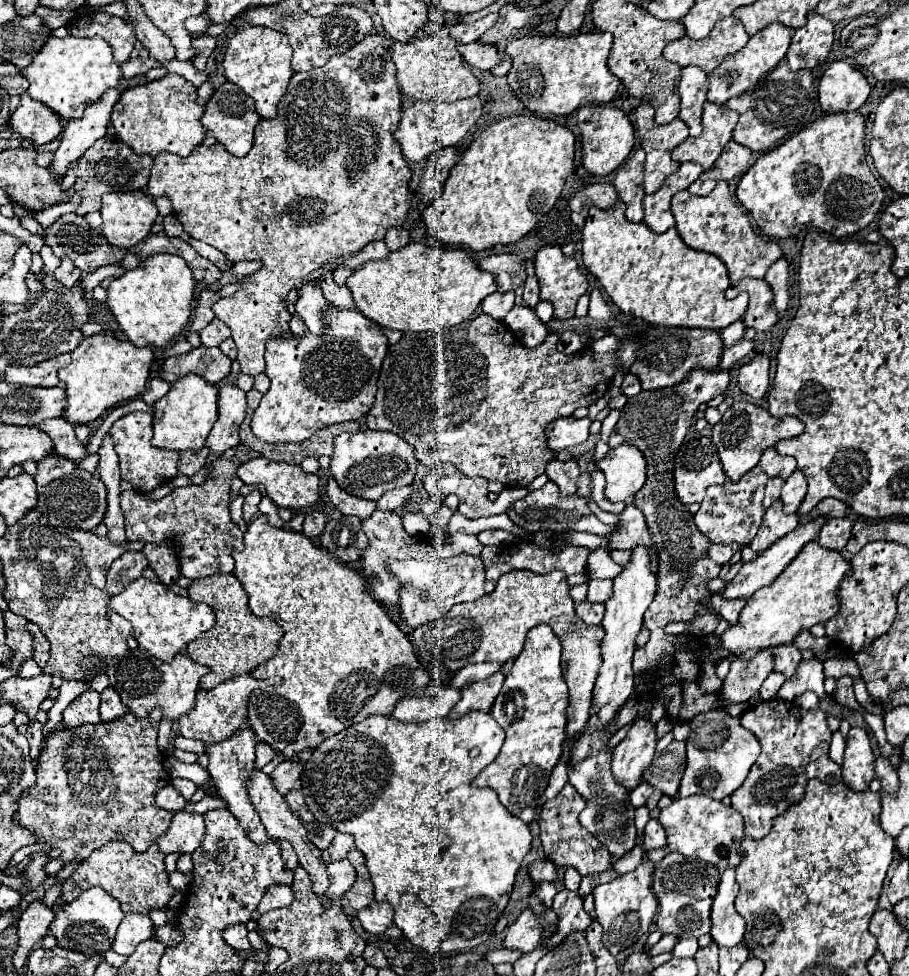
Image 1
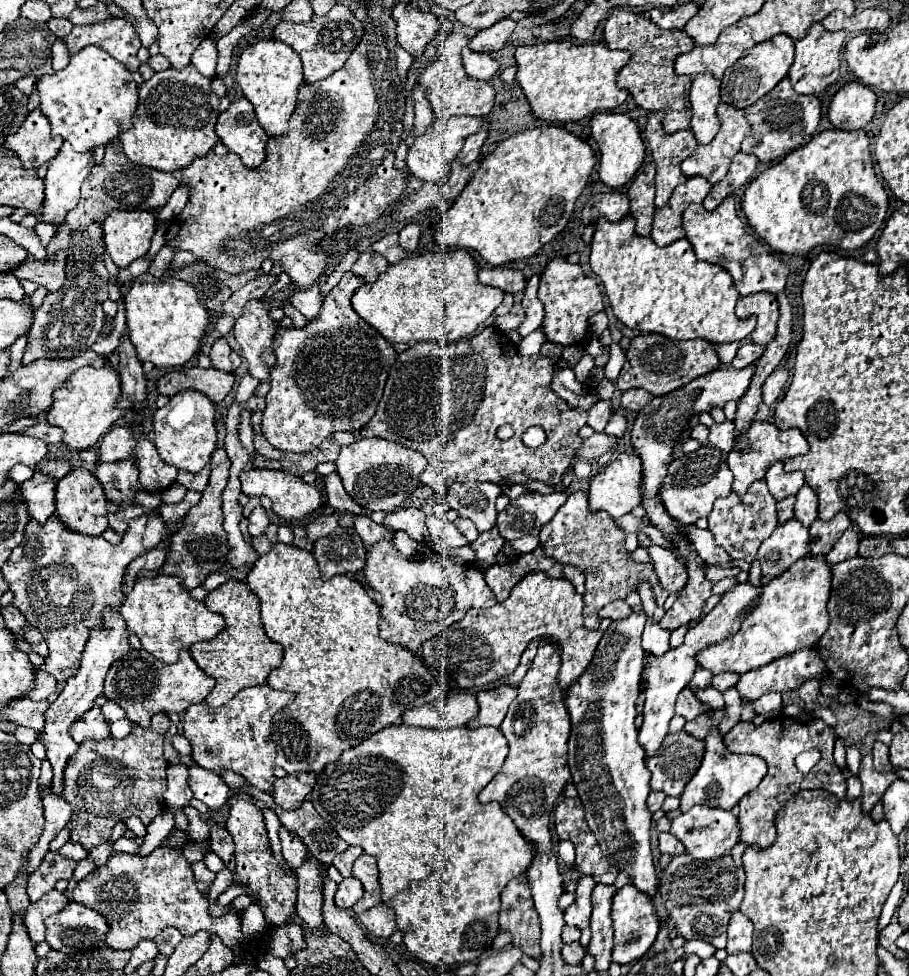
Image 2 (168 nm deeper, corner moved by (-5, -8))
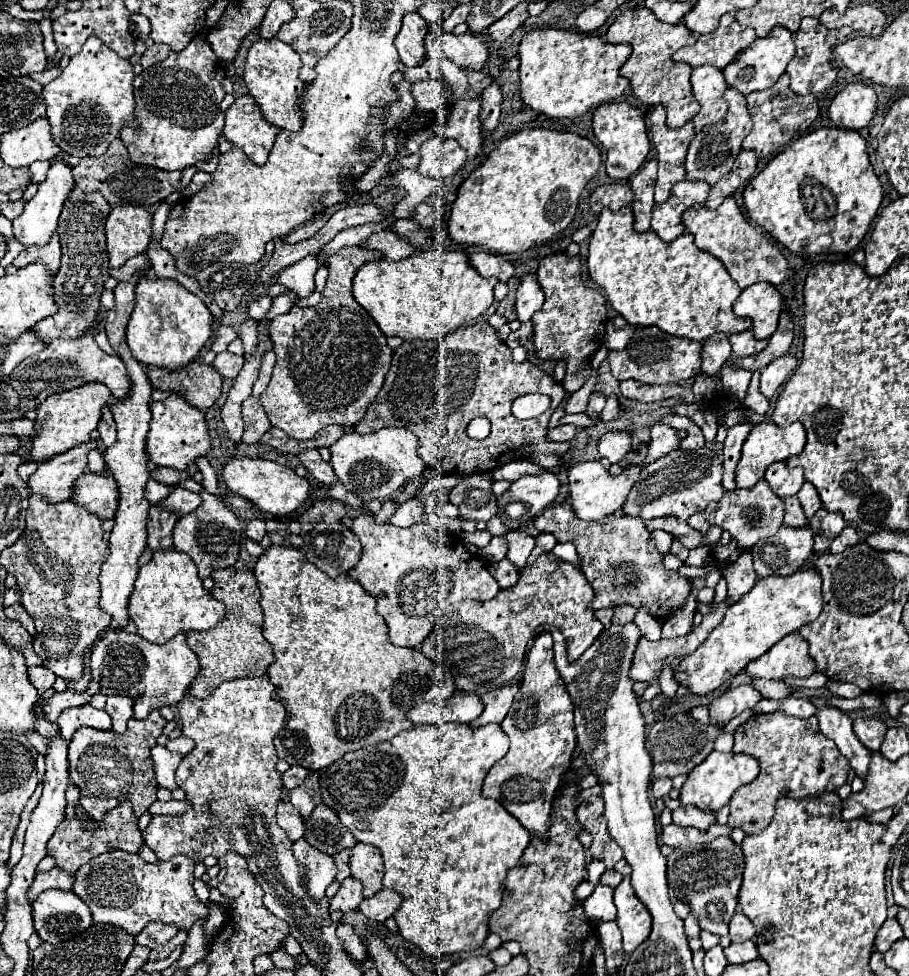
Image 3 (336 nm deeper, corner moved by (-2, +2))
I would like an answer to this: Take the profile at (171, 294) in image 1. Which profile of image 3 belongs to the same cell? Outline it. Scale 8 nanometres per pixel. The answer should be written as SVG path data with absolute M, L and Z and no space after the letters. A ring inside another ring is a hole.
M143 276L135 290L135 308L127 324L127 344L137 362L175 372L197 358L211 336L211 322L213 316L199 296L175 280Z

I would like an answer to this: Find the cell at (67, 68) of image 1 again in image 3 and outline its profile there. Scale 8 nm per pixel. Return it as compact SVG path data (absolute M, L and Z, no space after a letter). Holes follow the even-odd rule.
M91 36L87 44L81 48L79 54L75 54L67 68L61 72L59 78L49 82L43 90L43 98L47 102L47 120L51 124L51 134L55 144L71 156L85 158L85 156L103 156L109 148L109 144L119 136L123 126L137 126L135 122L135 100L133 100L133 66L117 56L103 40L97 40Z

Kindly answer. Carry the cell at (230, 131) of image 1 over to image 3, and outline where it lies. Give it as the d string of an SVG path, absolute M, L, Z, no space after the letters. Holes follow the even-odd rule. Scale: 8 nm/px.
M249 94L237 98L225 114L223 136L233 146L241 148L255 164L267 160L277 134L279 128L261 116L261 108Z

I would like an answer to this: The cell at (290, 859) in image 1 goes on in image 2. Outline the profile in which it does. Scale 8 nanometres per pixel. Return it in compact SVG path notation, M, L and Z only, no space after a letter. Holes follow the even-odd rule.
M284 826L280 828L280 844L282 844L282 856L284 860L296 870L306 860L306 846L300 838L296 838L292 832L288 832Z

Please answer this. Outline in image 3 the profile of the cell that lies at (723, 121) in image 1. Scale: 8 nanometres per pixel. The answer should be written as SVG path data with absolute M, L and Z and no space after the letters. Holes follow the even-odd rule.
M729 88L725 92L725 100L729 102L729 110L727 116L717 122L715 126L703 128L699 134L695 134L689 152L687 152L687 162L685 162L685 170L687 170L687 180L703 180L707 184L715 184L717 180L721 180L727 172L733 170L733 162L737 158L737 154L743 150L741 142L743 138L751 132L751 116L747 110L747 100L741 92Z

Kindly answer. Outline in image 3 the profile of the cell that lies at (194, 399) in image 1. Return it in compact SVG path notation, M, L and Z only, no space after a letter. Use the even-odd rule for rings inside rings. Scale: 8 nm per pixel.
M173 394L163 402L151 402L151 424L145 444L145 454L155 466L169 466L175 470L185 470L197 456L205 456L211 448L205 416L185 402L183 396Z

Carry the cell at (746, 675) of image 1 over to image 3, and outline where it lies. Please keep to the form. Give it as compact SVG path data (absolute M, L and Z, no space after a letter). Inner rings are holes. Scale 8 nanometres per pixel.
M799 632L785 636L779 640L765 656L753 660L749 668L745 668L753 678L769 678L769 680L785 680L789 674L797 678L805 678L813 674L813 660L809 658L809 644L801 638Z

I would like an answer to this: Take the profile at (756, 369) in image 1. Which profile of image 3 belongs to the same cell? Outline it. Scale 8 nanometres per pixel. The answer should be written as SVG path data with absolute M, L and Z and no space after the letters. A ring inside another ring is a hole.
M785 354L777 360L773 360L773 364L769 364L763 372L761 372L761 394L765 398L773 398L775 392L787 382L787 378L795 372L797 368L797 356L793 354Z

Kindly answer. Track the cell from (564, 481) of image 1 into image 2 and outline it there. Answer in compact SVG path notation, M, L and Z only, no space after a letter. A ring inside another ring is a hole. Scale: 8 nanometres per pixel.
M578 490L572 492L564 506L558 508L554 518L540 530L540 546L548 558L554 558L556 562L576 566L586 576L586 594L584 594L584 616L596 614L602 610L608 602L626 598L630 590L636 590L636 584L640 580L648 580L654 586L654 596L658 606L662 606L668 598L668 592L662 590L656 582L656 574L652 570L652 564L640 564L632 562L628 558L628 552L624 548L626 534L614 524L614 520L604 512L592 512L588 508L588 492Z

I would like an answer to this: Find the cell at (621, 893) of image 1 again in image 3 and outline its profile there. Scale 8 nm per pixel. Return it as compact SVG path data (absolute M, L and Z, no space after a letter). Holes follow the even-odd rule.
M625 876L615 888L615 906L617 906L617 924L623 932L623 950L633 952L651 932L649 910L637 900L631 880Z

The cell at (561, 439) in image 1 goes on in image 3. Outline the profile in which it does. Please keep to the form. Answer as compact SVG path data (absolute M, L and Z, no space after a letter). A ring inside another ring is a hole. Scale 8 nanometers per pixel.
M607 432L599 440L599 452L603 458L607 458L611 464L621 464L625 462L627 454L633 450L631 436L627 432Z

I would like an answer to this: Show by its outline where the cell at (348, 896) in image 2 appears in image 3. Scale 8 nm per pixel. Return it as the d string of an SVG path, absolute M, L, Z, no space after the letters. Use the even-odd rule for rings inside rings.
M345 878L341 882L341 888L339 892L331 898L331 904L329 904L329 912L335 912L335 910L341 910L341 912L349 912L349 910L355 910L361 900L363 900L363 888L361 888L361 882L355 880L355 878Z

